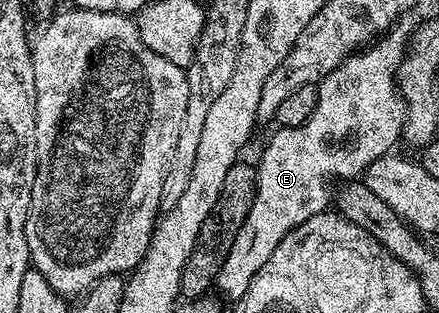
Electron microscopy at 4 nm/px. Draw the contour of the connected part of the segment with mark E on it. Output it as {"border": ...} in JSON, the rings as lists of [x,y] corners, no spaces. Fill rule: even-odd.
{"border":[[[408,17],[401,18],[391,29],[383,32],[375,41],[369,42],[363,49],[351,54],[343,59],[334,70],[320,80],[318,84],[318,105],[314,113],[300,127],[280,127],[272,135],[272,140],[268,143],[268,148],[261,153],[261,163],[256,167],[256,196],[254,205],[232,242],[230,253],[218,273],[215,286],[220,287],[224,295],[239,297],[246,293],[250,281],[266,265],[266,261],[271,259],[274,249],[282,241],[286,234],[295,232],[296,226],[302,225],[310,217],[325,214],[329,210],[330,200],[334,195],[334,186],[328,180],[328,175],[332,179],[344,181],[351,180],[356,171],[364,173],[372,162],[389,154],[396,141],[400,141],[404,130],[404,117],[406,108],[398,90],[398,76],[400,73],[400,63],[405,57],[408,43],[408,34],[412,31],[412,23]],[[352,135],[356,142],[356,159],[348,151],[343,151],[340,147],[332,144],[332,139],[336,143],[344,143]]]}

